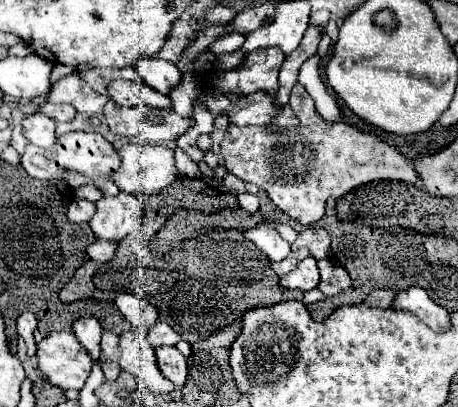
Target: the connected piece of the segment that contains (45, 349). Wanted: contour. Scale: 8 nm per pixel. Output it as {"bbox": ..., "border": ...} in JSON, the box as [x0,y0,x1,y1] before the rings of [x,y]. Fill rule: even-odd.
{"bbox":[37,332,91,390],"border":[[[51,332],[37,344],[37,368],[49,384],[61,390],[81,390],[91,372],[91,356],[73,332]]]}

